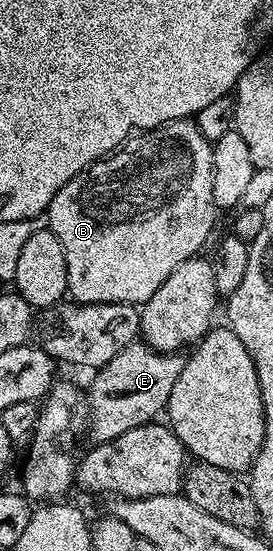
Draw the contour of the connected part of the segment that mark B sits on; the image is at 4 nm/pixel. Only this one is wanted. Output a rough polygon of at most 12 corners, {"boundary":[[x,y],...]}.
{"boundary":[[192,118],[51,201],[74,303],[140,305],[217,223]]}

